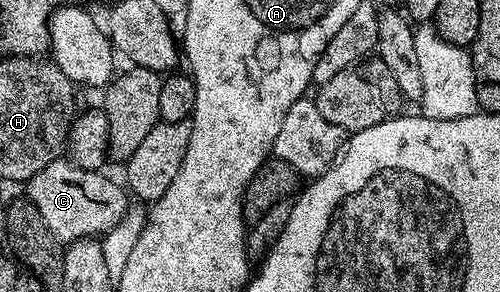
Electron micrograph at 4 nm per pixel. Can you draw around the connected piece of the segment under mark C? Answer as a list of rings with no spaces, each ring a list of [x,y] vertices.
[[[59,158],[44,166],[40,174],[25,185],[25,195],[40,210],[44,226],[54,237],[69,246],[78,240],[102,238],[124,218],[128,209],[128,192],[121,183],[113,184],[101,171],[84,170],[66,158]]]

